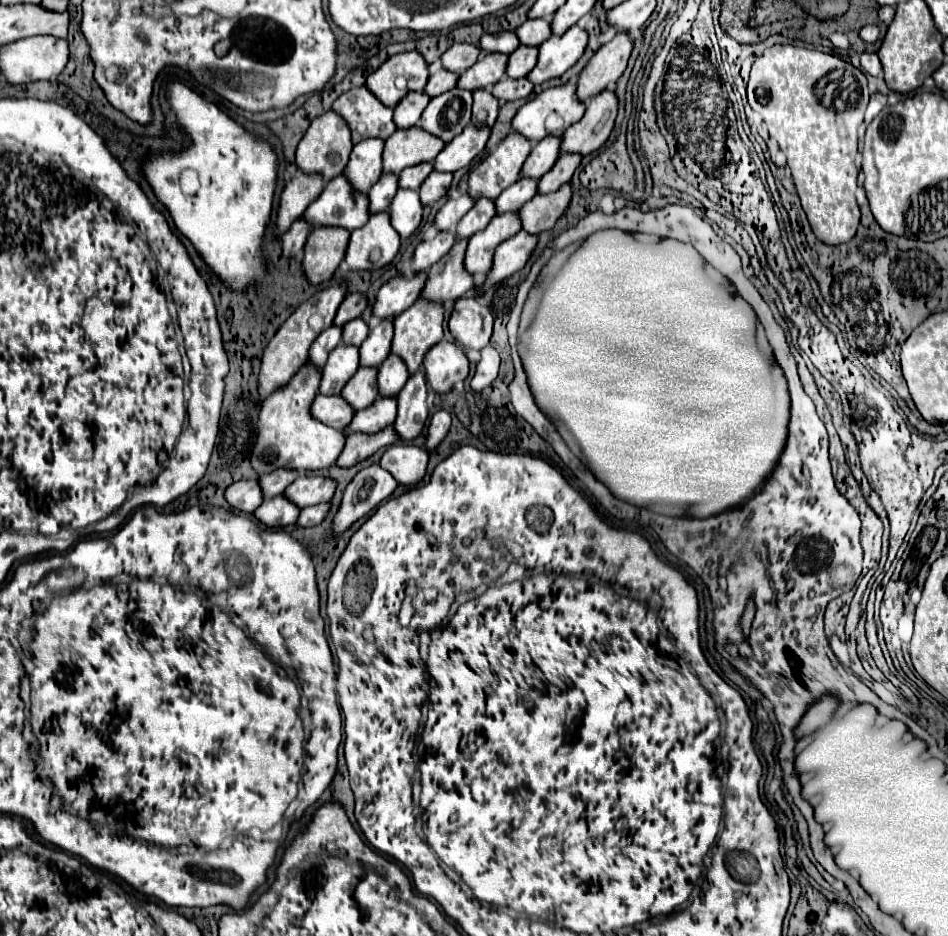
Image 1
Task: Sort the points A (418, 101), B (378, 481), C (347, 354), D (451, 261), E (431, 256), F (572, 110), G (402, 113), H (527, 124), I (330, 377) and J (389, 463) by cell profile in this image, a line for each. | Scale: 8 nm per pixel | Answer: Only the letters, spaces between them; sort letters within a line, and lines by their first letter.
A G
B
C I
D
E
F H
J

